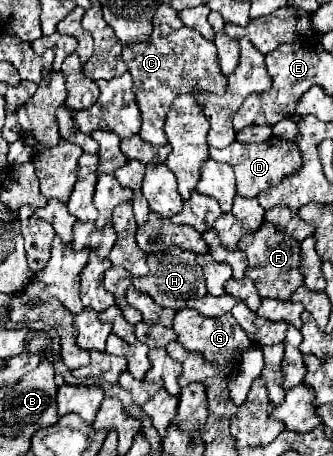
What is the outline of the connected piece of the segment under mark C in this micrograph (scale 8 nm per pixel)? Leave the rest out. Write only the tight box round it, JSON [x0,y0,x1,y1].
[123,26,225,146]

